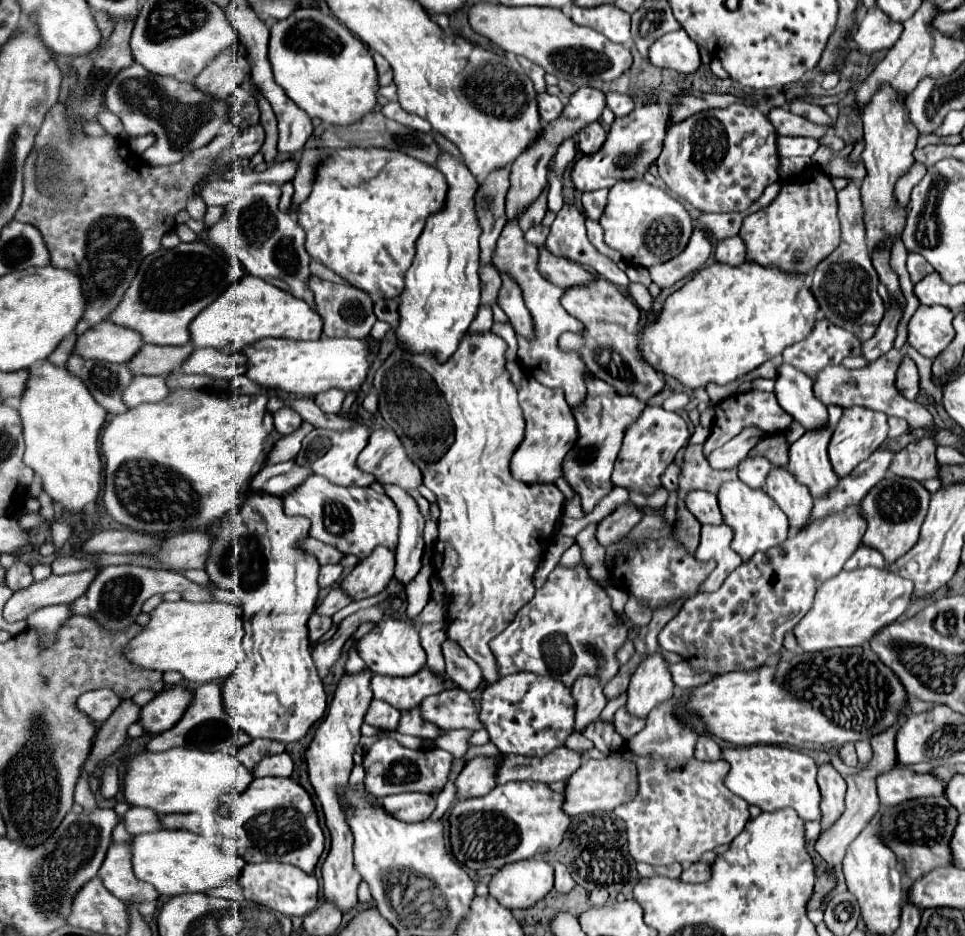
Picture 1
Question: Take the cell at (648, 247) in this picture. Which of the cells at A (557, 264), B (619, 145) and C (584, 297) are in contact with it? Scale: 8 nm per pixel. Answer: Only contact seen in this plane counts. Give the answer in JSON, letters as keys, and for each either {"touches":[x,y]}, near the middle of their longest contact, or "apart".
{"A":"apart","B":{"touches":[624,180]},"C":"apart"}

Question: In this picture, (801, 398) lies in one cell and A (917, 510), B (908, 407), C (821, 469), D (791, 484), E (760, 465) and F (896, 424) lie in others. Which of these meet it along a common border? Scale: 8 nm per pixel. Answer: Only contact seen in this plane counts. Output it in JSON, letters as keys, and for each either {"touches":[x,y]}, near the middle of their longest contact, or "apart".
{"A":"apart","B":{"touches":[816,395]},"C":{"touches":[816,428]},"D":"apart","E":"apart","F":"apart"}

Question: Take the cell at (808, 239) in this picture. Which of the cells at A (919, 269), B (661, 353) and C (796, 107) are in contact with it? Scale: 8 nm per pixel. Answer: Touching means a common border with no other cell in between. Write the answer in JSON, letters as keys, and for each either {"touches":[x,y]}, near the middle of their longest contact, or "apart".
{"A":"apart","B":{"touches":[776,268]},"C":"apart"}

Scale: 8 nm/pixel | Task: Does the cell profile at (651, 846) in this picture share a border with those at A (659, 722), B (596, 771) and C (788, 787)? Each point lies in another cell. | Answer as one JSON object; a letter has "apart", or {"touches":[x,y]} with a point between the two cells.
{"A":{"touches":[657,759]},"B":{"touches":[637,781]},"C":{"touches":[728,787]}}

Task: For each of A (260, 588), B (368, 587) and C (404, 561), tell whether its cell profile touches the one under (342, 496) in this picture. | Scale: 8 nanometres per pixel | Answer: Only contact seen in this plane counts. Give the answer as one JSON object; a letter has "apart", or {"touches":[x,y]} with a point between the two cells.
{"A":{"touches":[296,515]},"B":{"touches":[377,546]},"C":{"touches":[398,518]}}

